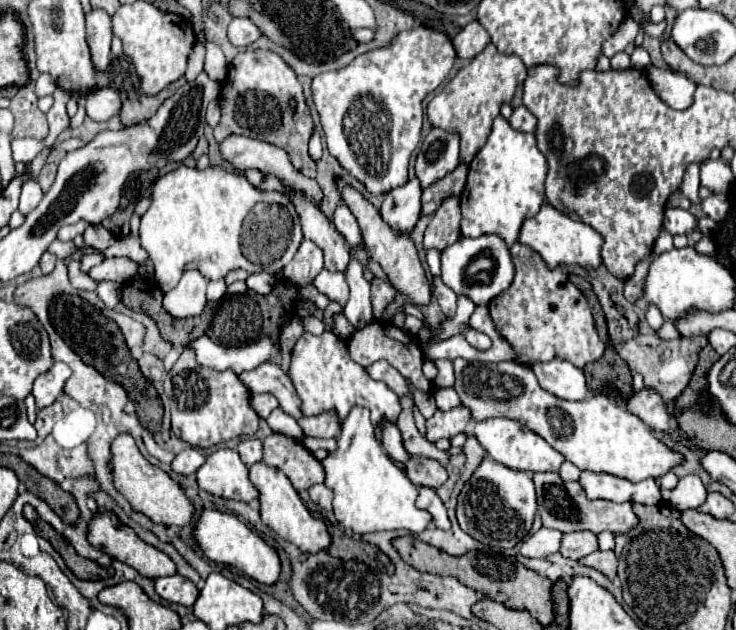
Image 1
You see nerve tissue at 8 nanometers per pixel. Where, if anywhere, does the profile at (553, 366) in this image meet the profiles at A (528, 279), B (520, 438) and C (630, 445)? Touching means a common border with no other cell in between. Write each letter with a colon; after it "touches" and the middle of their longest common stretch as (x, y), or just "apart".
A: touches (554, 359)
B: apart
C: touches (552, 393)

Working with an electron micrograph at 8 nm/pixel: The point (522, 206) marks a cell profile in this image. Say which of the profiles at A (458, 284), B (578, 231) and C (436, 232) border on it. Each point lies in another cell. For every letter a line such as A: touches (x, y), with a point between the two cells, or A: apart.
A: touches (489, 233)
B: touches (528, 217)
C: touches (460, 214)

